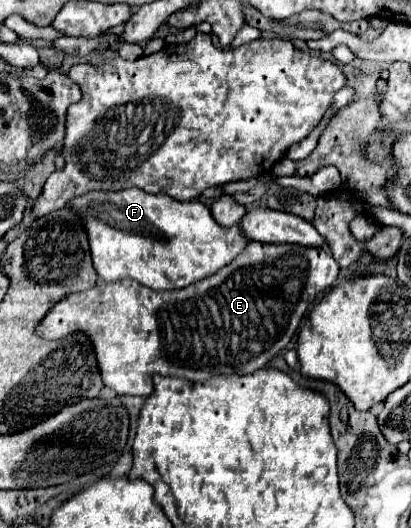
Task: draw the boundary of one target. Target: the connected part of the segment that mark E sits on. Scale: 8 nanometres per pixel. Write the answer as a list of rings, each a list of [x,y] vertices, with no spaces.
[[[249,241],[245,251],[229,265],[185,289],[157,293],[133,279],[121,279],[115,283],[99,281],[87,291],[71,293],[45,315],[37,325],[37,333],[45,339],[61,339],[73,331],[87,333],[97,353],[103,383],[119,395],[149,397],[153,393],[153,375],[205,381],[213,375],[249,375],[263,369],[287,347],[317,291],[329,287],[337,273],[339,265],[325,249]]]

